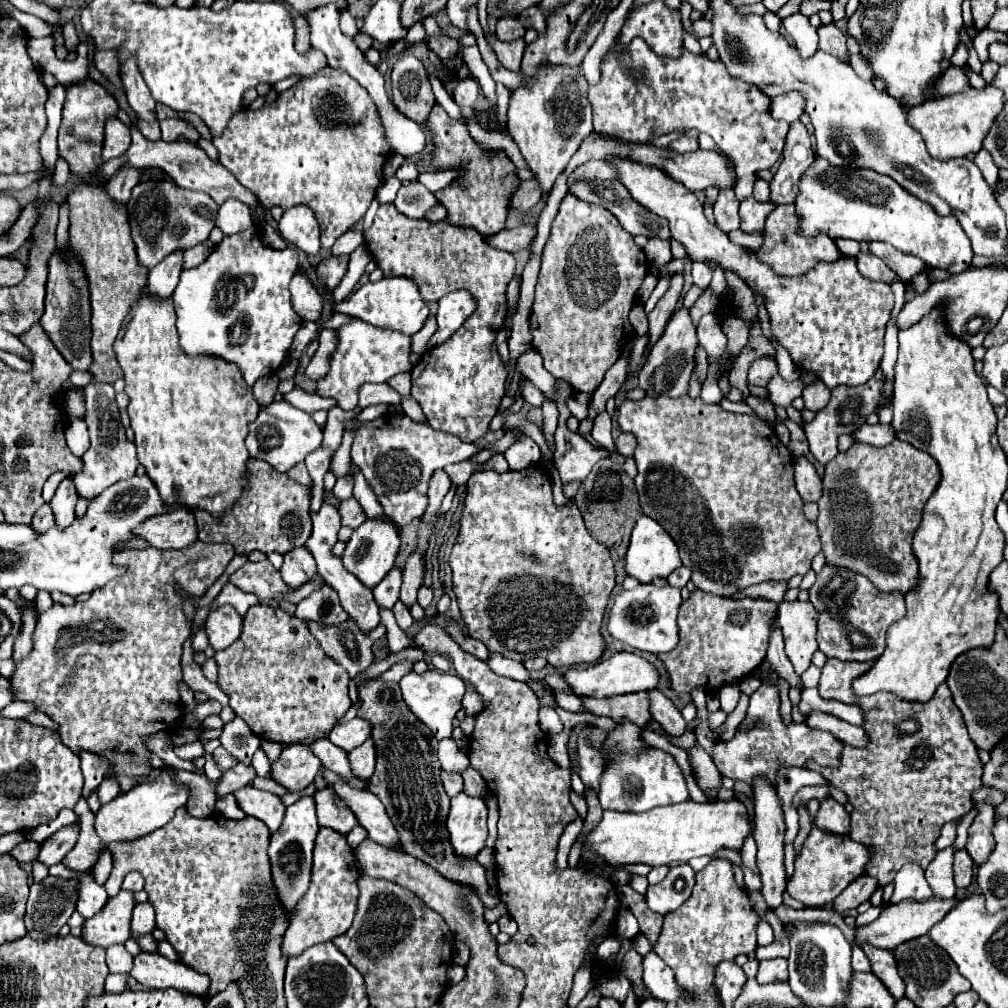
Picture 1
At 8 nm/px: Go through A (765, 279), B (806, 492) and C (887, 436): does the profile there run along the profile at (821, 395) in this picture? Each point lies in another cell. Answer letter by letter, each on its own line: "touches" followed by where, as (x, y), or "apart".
A: touches (824, 384)
B: apart
C: apart

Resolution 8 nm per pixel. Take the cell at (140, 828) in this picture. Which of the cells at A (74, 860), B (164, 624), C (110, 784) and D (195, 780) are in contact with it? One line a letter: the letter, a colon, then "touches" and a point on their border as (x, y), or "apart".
A: touches (96, 833)
B: touches (132, 788)
C: touches (110, 800)
D: touches (181, 783)

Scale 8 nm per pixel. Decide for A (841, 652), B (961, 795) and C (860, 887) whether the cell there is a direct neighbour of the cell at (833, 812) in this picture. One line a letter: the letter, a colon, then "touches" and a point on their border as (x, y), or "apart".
A: apart
B: touches (849, 825)
C: apart

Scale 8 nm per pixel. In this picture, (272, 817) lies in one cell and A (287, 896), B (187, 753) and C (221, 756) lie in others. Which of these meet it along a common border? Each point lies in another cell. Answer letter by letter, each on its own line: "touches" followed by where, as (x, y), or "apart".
A: touches (281, 821)
B: apart
C: apart

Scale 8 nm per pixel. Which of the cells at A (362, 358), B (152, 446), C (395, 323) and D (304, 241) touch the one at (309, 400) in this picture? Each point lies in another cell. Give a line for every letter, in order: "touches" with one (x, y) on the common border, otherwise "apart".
A: touches (327, 397)
B: apart
C: apart
D: apart

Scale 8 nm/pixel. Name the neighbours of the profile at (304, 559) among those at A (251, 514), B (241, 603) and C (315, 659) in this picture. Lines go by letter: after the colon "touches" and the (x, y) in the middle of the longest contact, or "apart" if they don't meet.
A: touches (294, 548)
B: apart
C: apart

